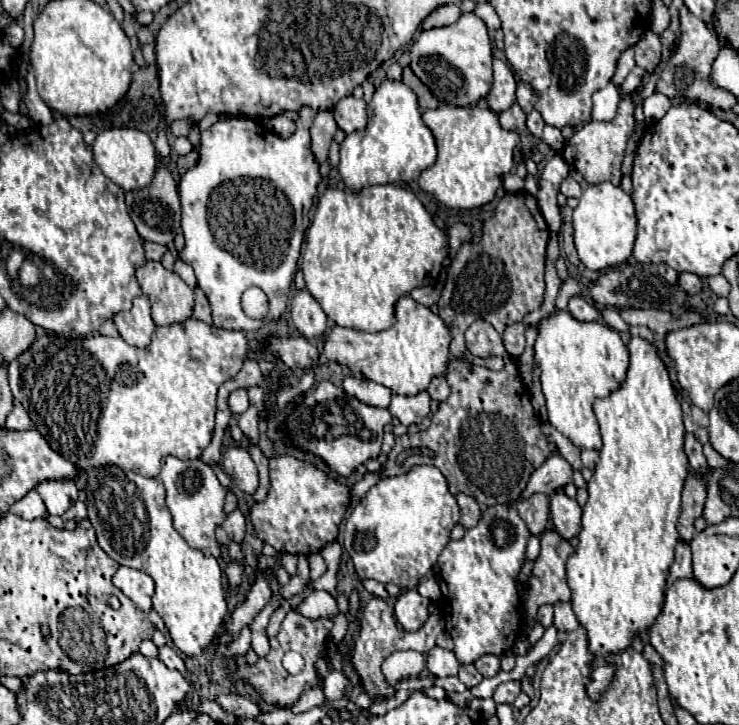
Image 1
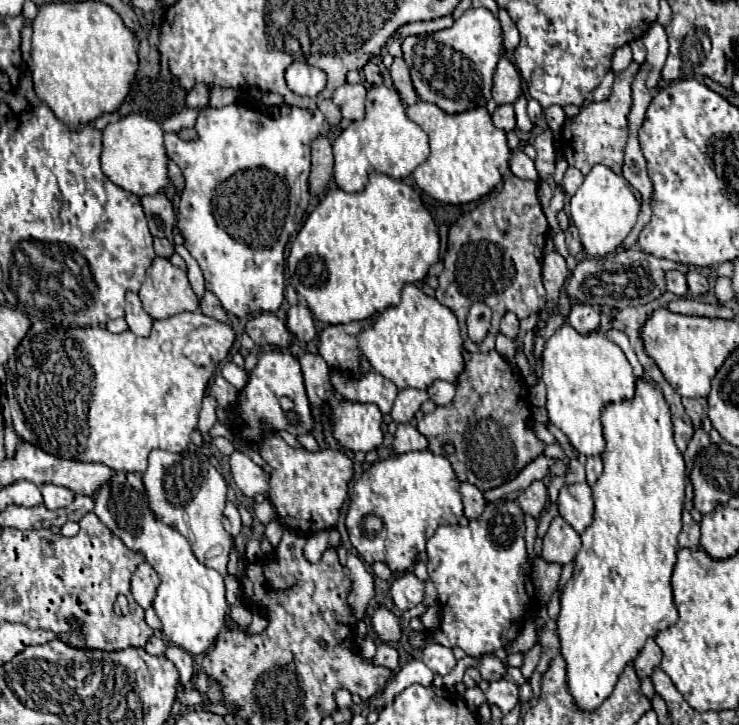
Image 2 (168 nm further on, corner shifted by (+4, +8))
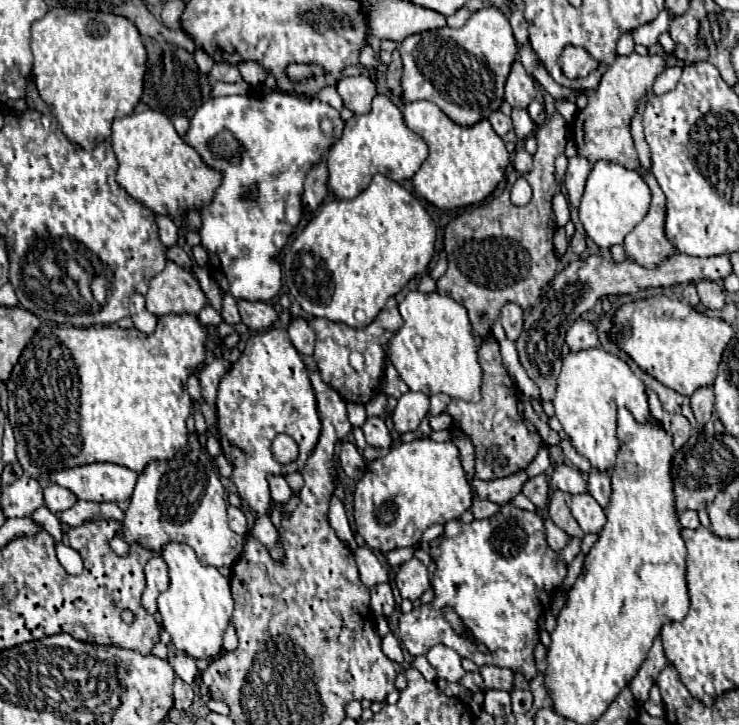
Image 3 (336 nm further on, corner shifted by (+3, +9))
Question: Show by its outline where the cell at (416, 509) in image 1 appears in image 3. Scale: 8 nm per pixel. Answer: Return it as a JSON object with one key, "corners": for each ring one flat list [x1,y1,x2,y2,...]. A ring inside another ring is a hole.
{"corners":[[416,439,410,443,402,443,392,447,384,457,372,461,358,481,354,491,354,519,356,529,364,537,370,549,378,549,388,553,398,547,414,547,420,543,422,533,434,523,448,523,450,519,458,519,472,505,472,489,466,477,466,471,460,463,458,447,452,441,436,443,432,439]]}

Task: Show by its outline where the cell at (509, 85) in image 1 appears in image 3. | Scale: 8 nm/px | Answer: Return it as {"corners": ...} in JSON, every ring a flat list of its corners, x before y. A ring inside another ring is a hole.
{"corners":[[516,61,516,63,512,65,510,79,506,81,504,99,506,99,512,107,516,107,516,109,526,109,534,97,536,97,534,79,526,73,526,69,522,67,522,63]]}

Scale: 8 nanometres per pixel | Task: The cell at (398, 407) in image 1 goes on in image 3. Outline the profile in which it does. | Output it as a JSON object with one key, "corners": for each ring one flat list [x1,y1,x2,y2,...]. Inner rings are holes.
{"corners":[[408,391,398,399,398,405,392,413,394,429,398,433,416,431,422,419,426,417,426,413,428,413,428,397,424,393]]}

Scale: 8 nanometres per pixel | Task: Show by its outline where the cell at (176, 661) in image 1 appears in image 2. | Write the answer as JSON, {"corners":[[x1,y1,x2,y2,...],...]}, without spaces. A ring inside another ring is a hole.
{"corners":[[171,644,171,646,167,646,165,656,167,656,167,658,175,664,175,668,179,670,181,684,183,684,183,686,189,686,191,676,193,676,193,658,191,658,191,654,185,652,183,648]]}

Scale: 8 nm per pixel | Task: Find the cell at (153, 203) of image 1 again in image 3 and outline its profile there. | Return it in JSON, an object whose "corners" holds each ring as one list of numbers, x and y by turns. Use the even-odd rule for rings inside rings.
{"corners":[[156,215,156,225,160,229,160,241,166,247,174,247,178,243,178,229,176,229,174,221,166,215]]}

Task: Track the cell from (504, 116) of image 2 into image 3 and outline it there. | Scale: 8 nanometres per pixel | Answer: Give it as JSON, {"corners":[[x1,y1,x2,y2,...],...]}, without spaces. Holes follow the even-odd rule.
{"corners":[[494,111,494,113,488,117,488,121,492,123,494,131,496,131,500,137,504,137,504,135,512,129,512,119,510,119,508,115,504,115,502,111]]}

